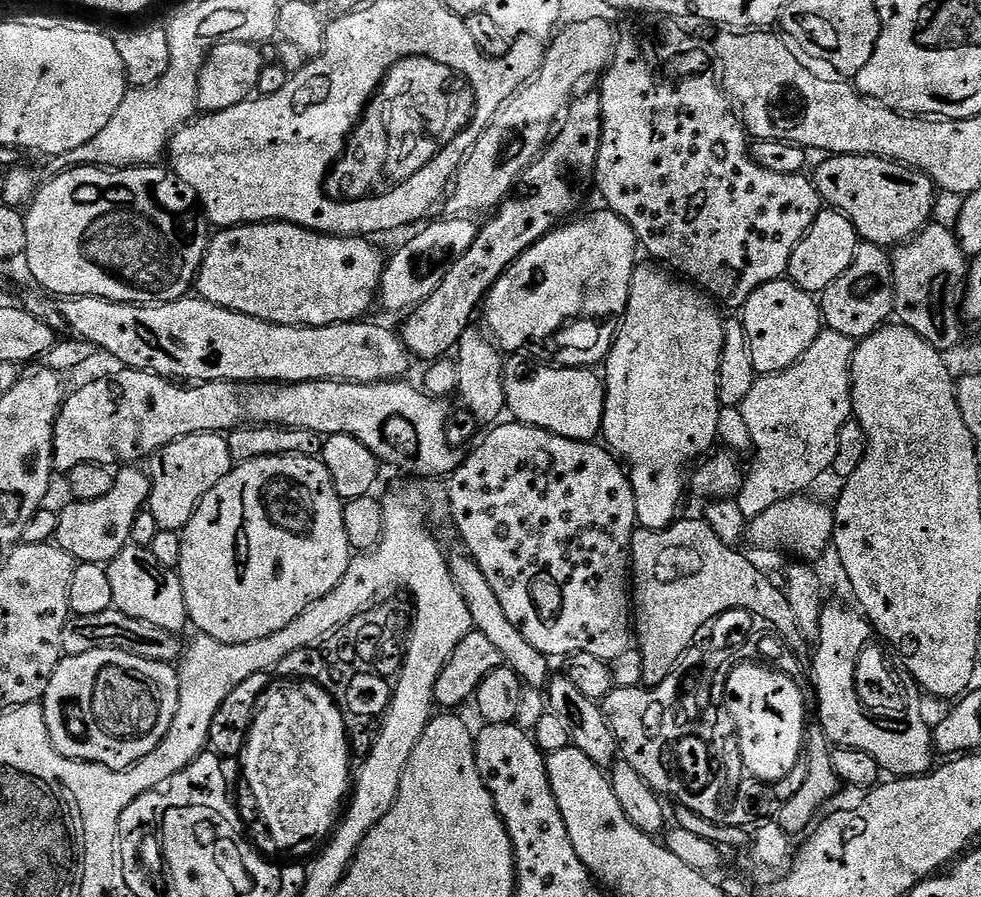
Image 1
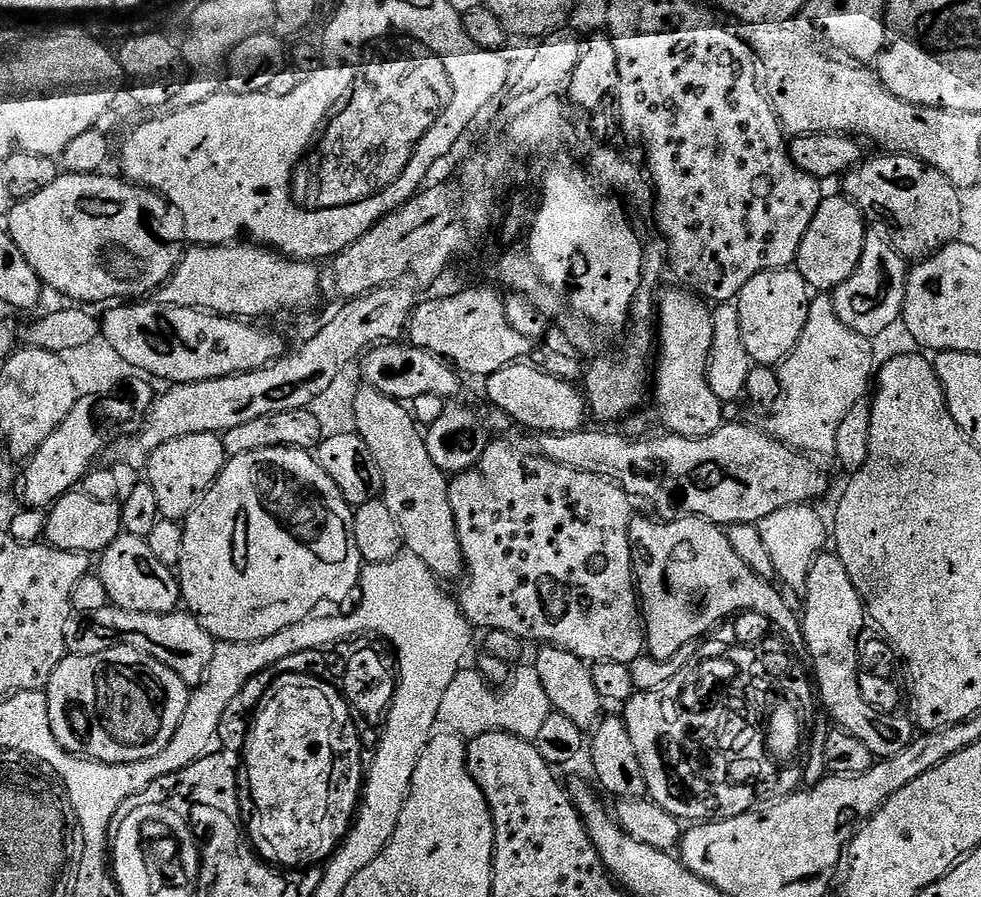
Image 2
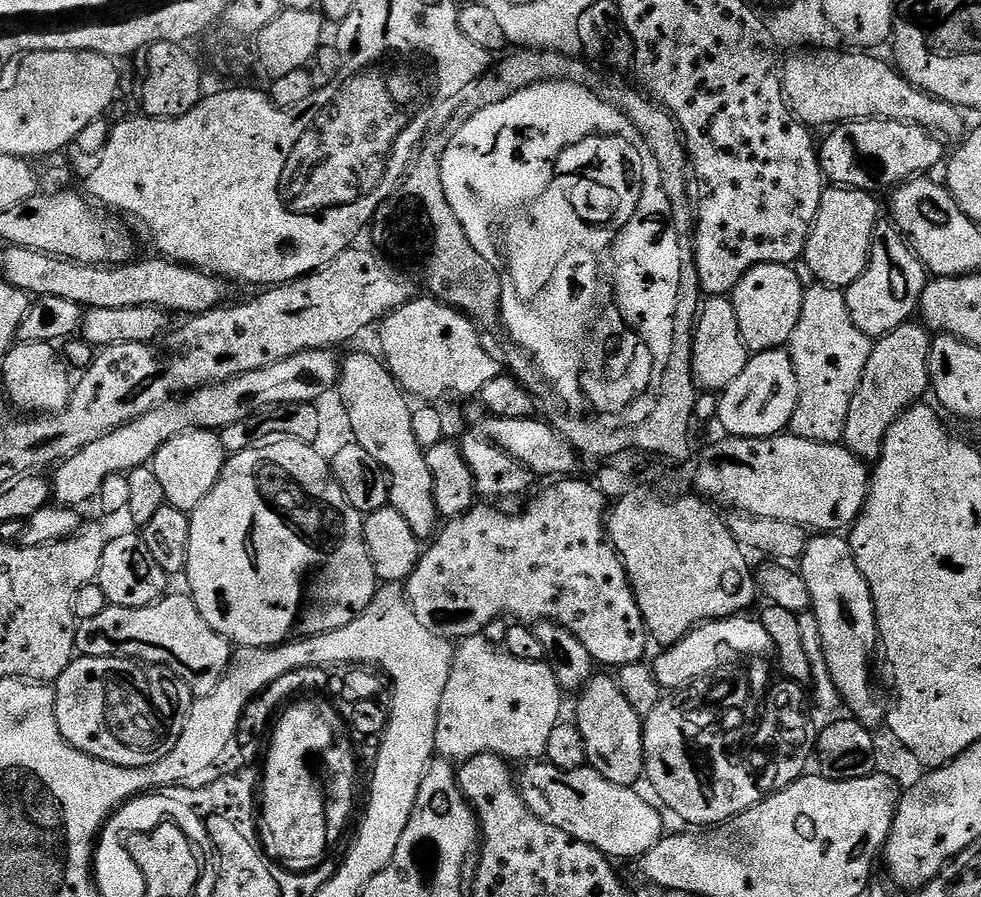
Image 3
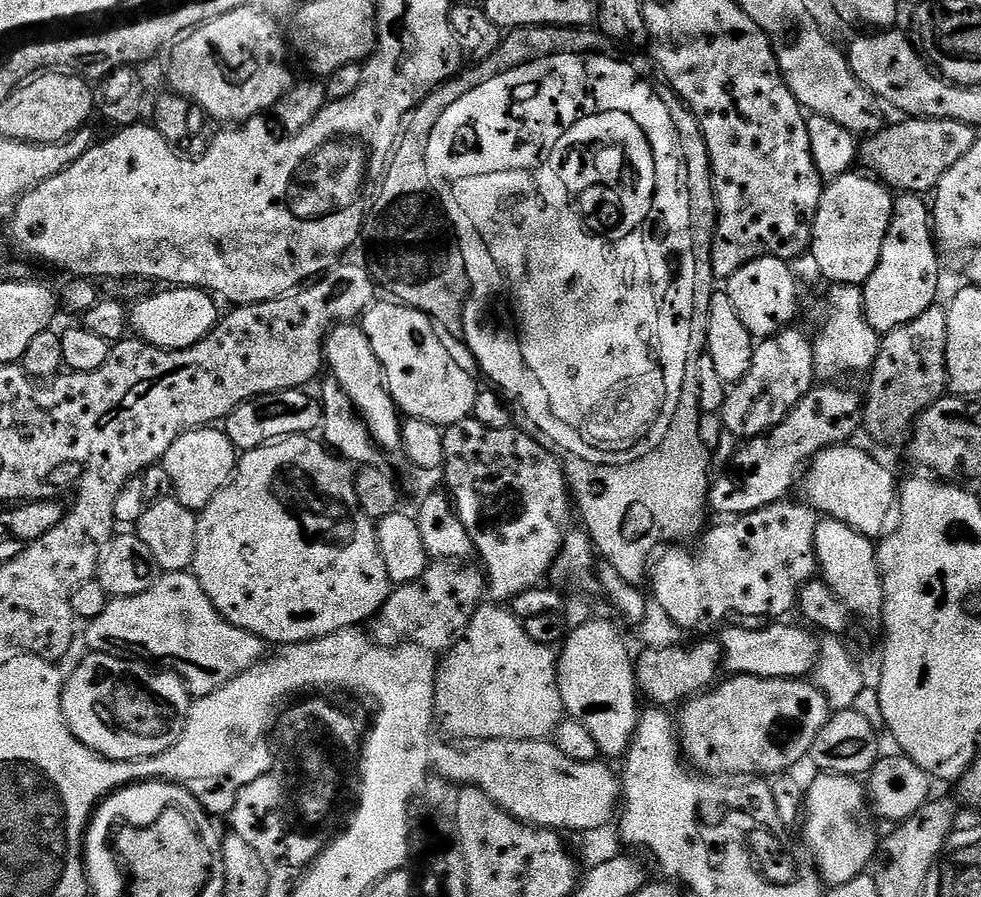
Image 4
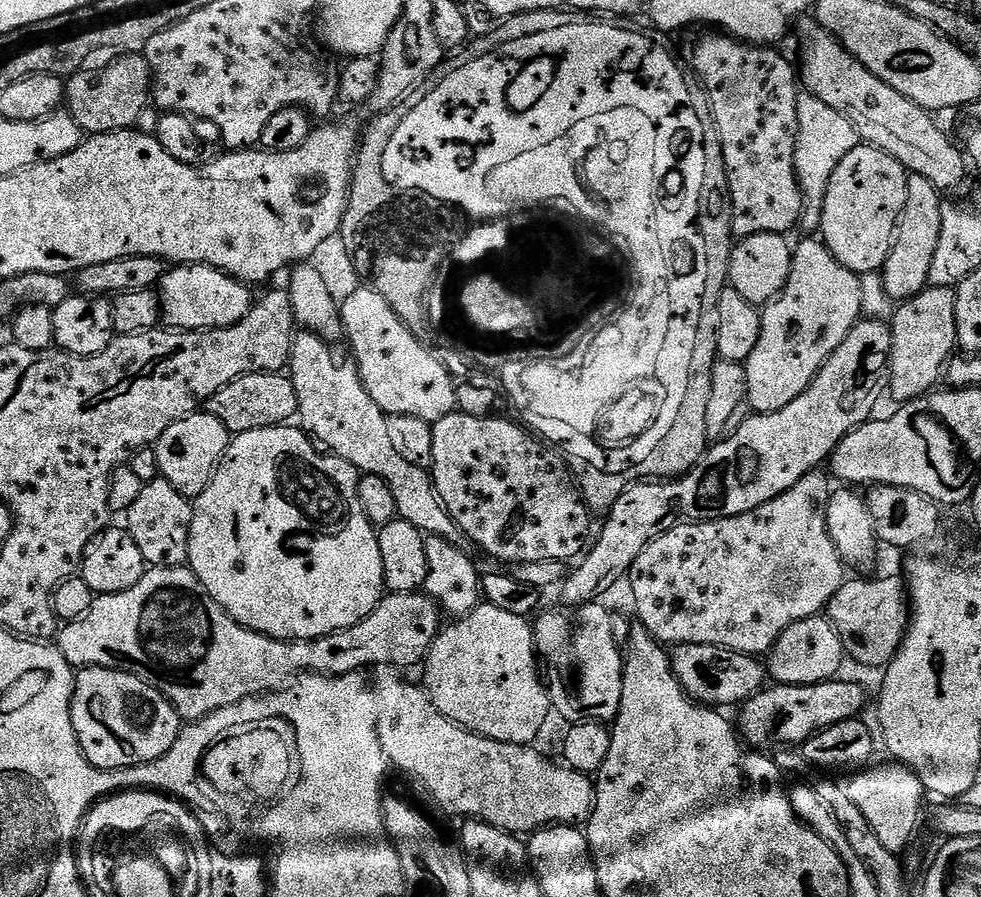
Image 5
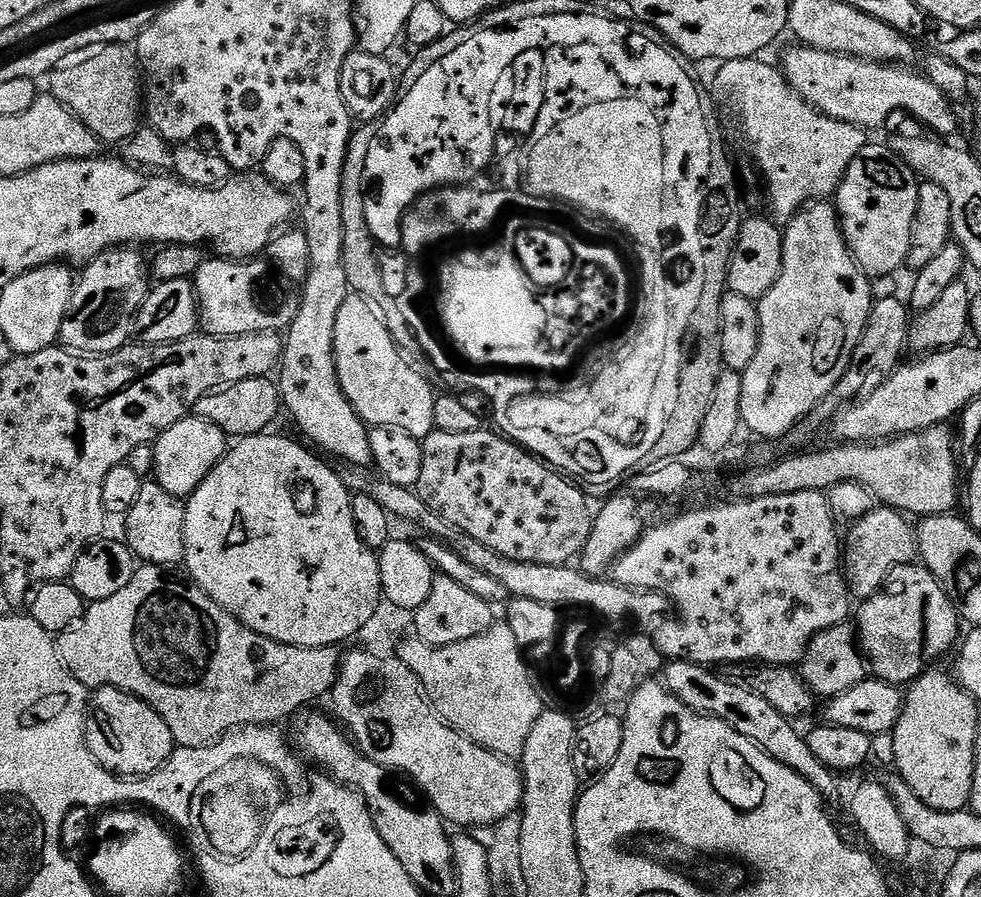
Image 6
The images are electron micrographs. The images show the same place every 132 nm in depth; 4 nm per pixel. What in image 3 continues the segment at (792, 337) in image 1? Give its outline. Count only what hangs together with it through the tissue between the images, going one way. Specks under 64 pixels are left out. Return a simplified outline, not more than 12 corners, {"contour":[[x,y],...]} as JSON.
{"contour":[[787,264],[751,268],[731,292],[749,353],[784,348],[806,287]]}

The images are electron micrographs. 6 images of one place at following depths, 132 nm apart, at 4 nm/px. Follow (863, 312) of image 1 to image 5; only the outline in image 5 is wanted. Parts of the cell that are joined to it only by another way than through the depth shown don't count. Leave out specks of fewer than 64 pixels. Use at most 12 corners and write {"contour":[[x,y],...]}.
{"contour":[[909,175],[906,206],[882,269],[889,301],[929,287],[945,201]]}

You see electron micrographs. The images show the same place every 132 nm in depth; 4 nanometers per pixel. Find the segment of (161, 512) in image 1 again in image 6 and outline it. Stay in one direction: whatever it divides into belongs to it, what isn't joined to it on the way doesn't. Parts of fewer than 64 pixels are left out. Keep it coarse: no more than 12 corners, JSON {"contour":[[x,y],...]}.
{"contour":[[189,414],[154,441],[155,483],[187,498],[230,447]]}

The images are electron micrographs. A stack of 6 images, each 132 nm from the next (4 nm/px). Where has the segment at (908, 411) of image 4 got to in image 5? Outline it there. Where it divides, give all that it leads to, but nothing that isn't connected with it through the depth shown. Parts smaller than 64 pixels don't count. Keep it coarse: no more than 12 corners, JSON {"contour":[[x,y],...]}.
{"contour":[[956,294],[897,308],[890,396],[927,397],[957,351]]}

